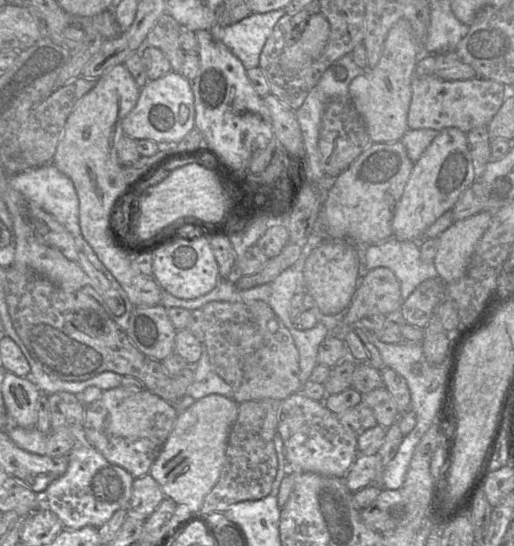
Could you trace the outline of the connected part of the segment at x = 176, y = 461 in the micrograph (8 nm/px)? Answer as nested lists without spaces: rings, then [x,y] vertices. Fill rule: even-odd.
[[[210,394],[178,413],[173,429],[149,471],[166,498],[190,512],[200,511],[205,496],[220,477],[238,408],[234,399]]]

